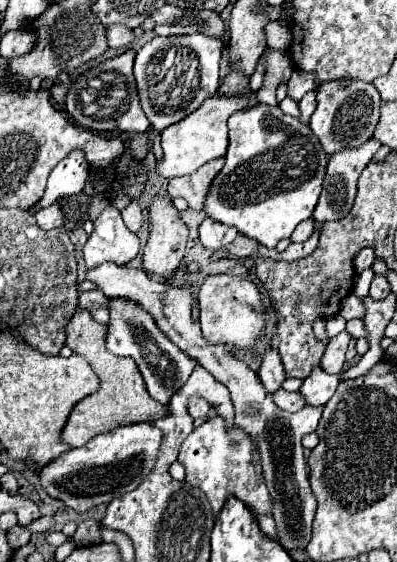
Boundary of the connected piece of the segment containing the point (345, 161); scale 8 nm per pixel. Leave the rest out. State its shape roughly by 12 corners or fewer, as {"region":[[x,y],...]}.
{"region":[[369,138],[327,162],[317,222],[343,218],[355,200],[357,178],[381,148]]}

